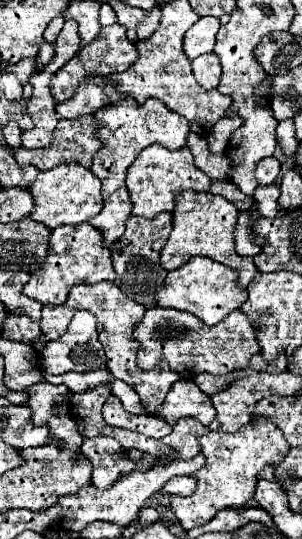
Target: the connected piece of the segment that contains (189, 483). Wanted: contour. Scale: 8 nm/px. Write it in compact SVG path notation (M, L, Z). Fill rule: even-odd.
M175 476L163 486L163 490L167 494L187 496L187 494L191 494L191 490L195 490L195 478L193 476Z

